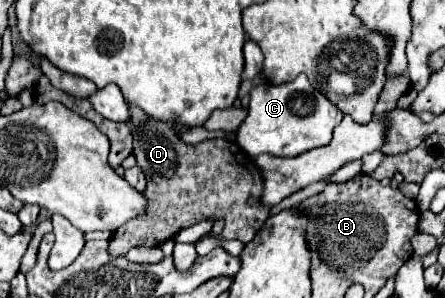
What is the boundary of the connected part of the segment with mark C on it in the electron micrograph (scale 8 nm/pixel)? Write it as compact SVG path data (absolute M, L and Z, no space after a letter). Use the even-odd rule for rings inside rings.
M303 74L279 86L259 84L251 90L251 96L253 100L249 102L247 118L239 130L235 130L235 140L253 158L261 154L295 158L307 150L325 146L331 142L333 130L343 118L343 112L331 104L317 88L313 88Z

